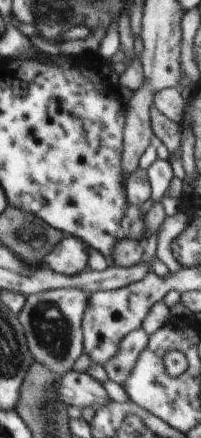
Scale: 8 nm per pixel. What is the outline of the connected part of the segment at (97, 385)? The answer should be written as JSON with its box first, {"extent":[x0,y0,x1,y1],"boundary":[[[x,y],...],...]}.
{"extent":[56,370,114,411],"boundary":[[[73,370],[63,374],[56,384],[60,400],[67,405],[86,407],[95,411],[114,402],[100,381],[92,378],[88,373],[79,373]]]}

